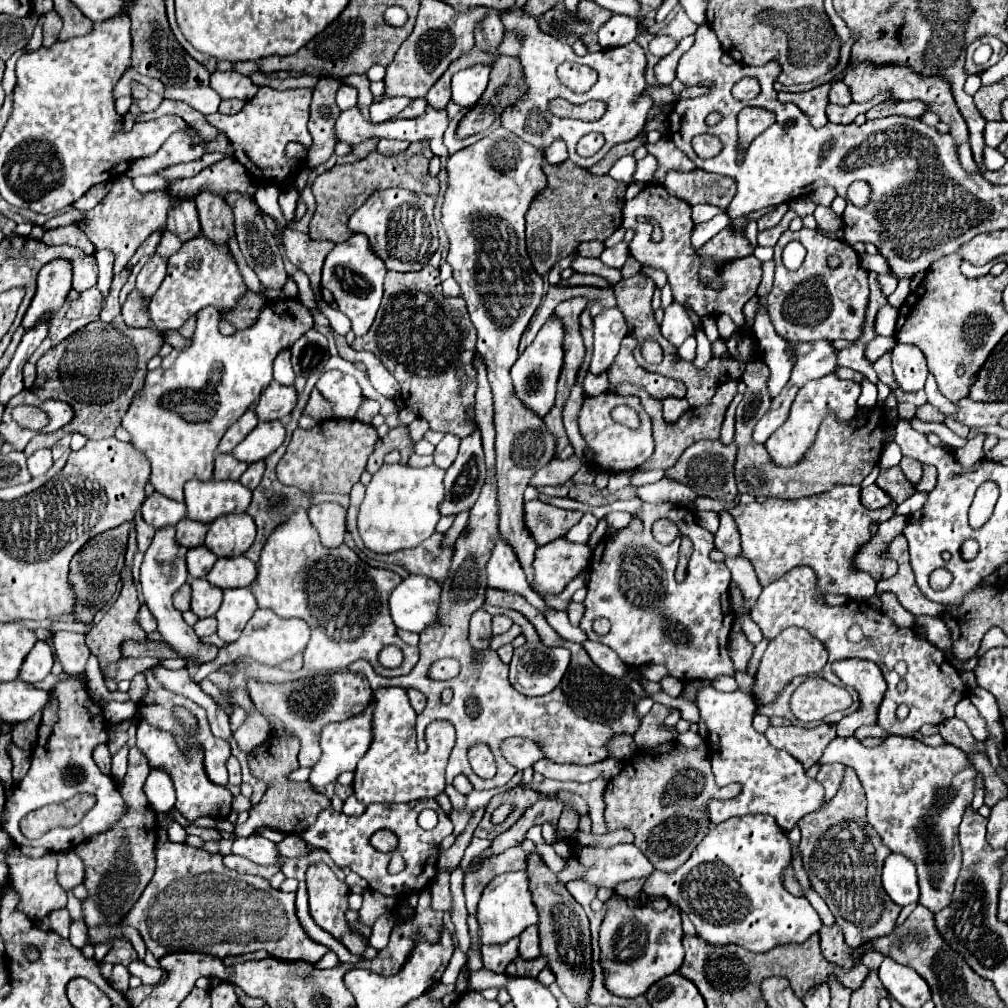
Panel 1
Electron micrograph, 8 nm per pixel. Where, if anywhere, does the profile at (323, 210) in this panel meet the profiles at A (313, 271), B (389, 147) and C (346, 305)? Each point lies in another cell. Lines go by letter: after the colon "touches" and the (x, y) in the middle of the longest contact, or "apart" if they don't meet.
A: touches (321, 240)
B: touches (392, 153)
C: touches (345, 240)

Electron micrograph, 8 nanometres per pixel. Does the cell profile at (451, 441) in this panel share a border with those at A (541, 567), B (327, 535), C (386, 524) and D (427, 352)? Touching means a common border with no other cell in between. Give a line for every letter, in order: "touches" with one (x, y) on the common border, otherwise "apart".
A: apart
B: apart
C: touches (439, 467)
D: touches (454, 434)

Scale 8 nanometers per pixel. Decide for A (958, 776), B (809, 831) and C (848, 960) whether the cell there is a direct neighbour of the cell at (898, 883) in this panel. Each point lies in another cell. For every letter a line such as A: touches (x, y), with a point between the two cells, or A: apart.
A: touches (916, 870)
B: touches (883, 886)
C: apart

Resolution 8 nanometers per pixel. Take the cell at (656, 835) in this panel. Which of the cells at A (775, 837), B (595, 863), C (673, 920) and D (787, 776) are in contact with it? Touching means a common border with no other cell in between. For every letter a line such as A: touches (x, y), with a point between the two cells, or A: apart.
A: touches (688, 857)
B: touches (644, 854)
C: apart
D: touches (719, 799)

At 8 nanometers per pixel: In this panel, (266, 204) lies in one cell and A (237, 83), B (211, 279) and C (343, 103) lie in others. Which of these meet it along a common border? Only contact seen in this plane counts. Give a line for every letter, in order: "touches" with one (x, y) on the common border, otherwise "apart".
A: apart
B: apart
C: apart

